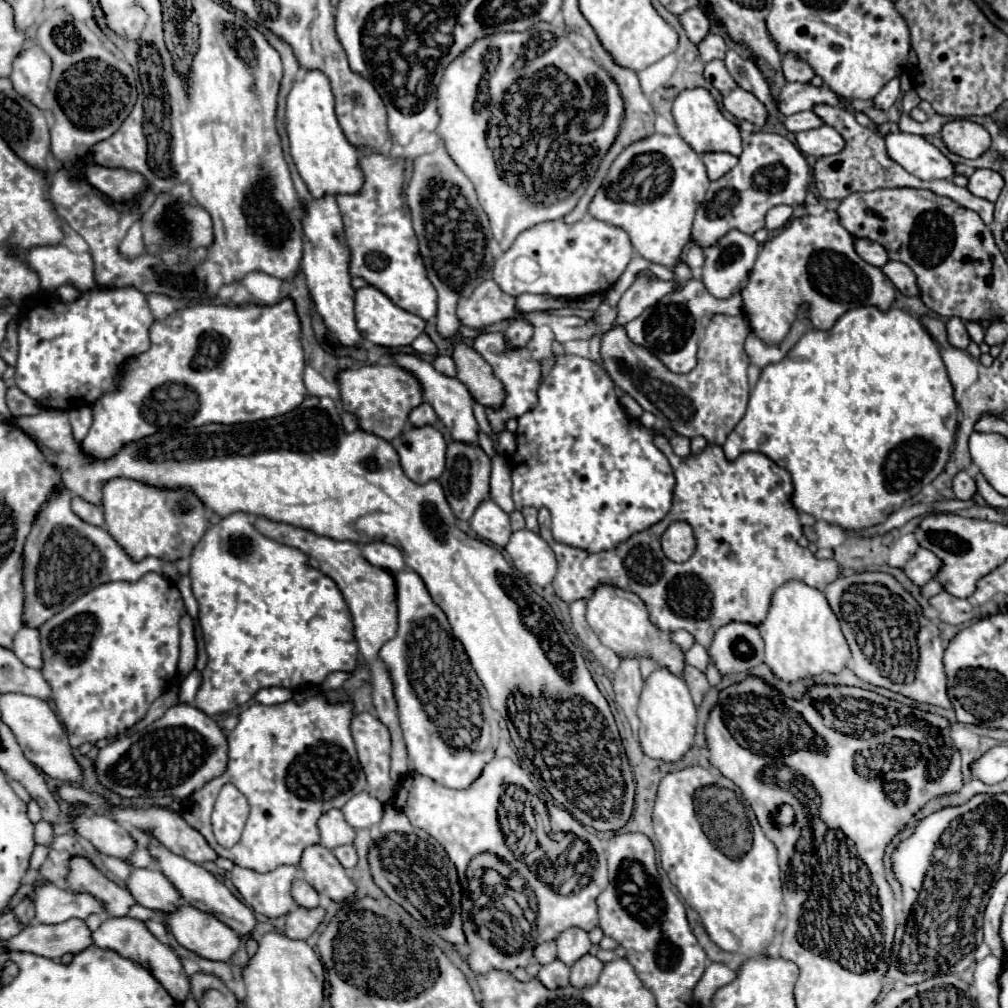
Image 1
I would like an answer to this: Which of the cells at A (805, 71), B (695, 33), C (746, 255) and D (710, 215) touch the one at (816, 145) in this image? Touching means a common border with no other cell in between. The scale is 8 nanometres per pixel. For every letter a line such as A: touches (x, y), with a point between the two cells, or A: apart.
A: apart
B: apart
C: apart
D: touches (800, 150)

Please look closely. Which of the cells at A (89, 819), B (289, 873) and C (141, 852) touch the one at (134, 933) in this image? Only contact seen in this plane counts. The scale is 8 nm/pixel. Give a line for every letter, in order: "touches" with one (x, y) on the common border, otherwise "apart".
A: apart
B: apart
C: apart

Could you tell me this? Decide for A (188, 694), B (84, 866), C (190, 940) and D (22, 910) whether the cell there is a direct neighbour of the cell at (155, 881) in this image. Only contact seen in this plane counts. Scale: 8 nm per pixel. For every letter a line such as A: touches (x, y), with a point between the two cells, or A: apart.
A: apart
B: touches (131, 894)
C: touches (158, 909)
D: apart

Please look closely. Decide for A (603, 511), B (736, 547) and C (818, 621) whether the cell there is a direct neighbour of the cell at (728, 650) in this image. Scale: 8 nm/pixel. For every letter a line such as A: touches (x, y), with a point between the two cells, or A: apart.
A: apart
B: touches (728, 625)
C: touches (763, 642)

